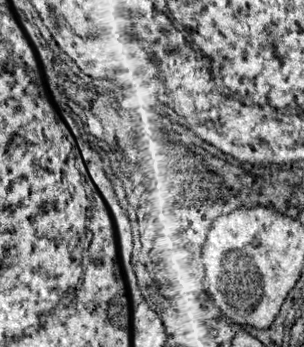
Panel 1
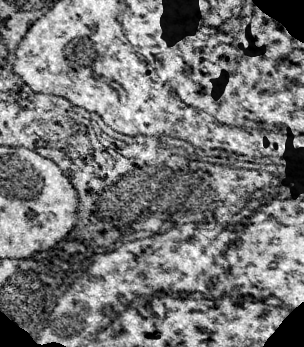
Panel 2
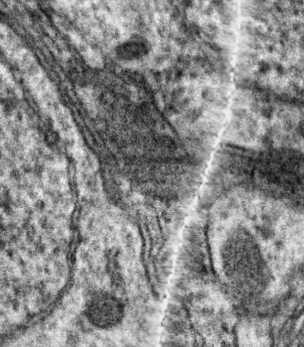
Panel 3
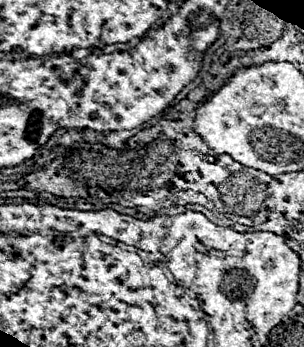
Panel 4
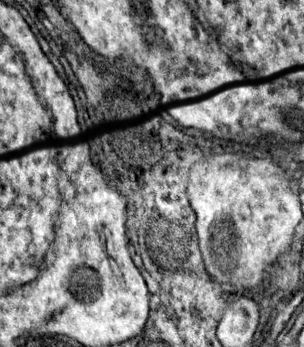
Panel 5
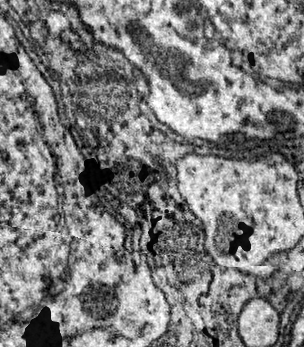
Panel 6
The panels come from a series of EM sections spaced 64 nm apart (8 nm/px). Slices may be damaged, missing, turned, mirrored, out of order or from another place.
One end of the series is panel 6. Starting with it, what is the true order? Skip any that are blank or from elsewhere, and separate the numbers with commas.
6, 5, 4, 3, 2, 1

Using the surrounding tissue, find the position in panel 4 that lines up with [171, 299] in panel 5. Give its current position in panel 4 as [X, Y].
[285, 217]

